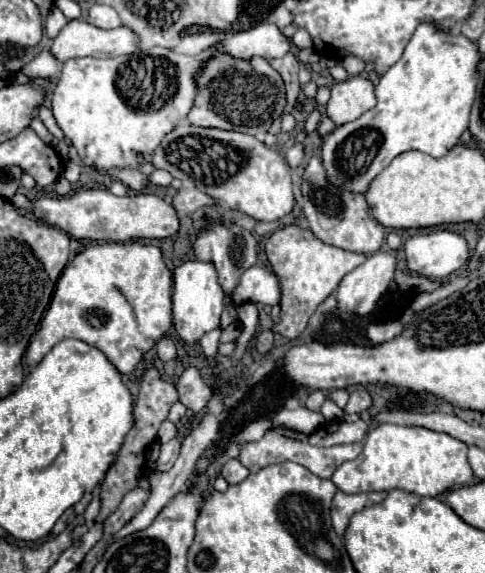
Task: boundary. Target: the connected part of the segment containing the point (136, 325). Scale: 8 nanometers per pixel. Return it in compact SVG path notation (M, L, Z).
M129 241L129 243L101 243L83 249L65 267L65 271L57 281L51 305L45 311L41 327L33 335L31 345L27 349L25 355L27 365L33 369L45 357L45 353L53 349L53 345L57 345L67 337L73 337L103 351L105 357L121 373L131 373L141 361L143 353L147 353L171 327L171 285L173 285L171 271L165 267L161 251L155 245Z

